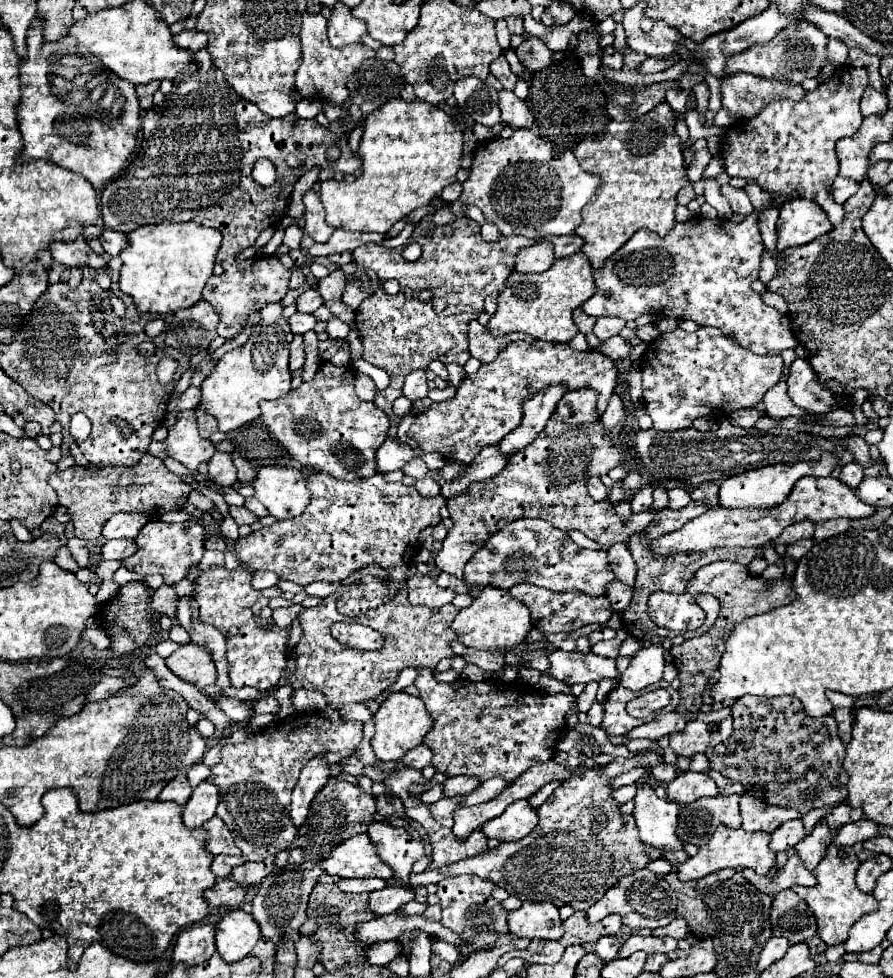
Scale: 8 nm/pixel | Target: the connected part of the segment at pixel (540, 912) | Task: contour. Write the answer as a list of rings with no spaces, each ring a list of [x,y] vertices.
[[[523,902],[519,910],[509,912],[509,932],[523,938],[559,940],[563,936],[559,908],[551,902]]]

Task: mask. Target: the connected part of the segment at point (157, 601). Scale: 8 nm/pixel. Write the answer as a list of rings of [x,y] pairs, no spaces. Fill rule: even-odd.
[[[163,584],[161,588],[157,588],[151,596],[151,612],[161,612],[167,614],[169,618],[175,618],[175,610],[177,610],[177,594],[173,586]]]

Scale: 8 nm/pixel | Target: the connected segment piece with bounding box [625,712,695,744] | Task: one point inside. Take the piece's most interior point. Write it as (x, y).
(663, 724)

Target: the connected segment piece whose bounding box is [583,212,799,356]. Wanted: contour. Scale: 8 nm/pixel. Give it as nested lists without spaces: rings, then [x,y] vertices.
[[[757,212],[745,216],[741,224],[727,218],[703,218],[695,216],[689,222],[677,222],[667,236],[659,236],[651,230],[639,230],[631,240],[617,250],[603,268],[595,270],[597,292],[583,304],[589,316],[617,316],[623,320],[635,320],[641,314],[671,316],[677,320],[693,320],[699,326],[719,328],[725,336],[749,348],[755,354],[781,354],[785,348],[797,348],[793,332],[781,324],[781,312],[767,306],[761,294],[751,290],[751,282],[759,278],[759,264],[763,254],[763,242],[757,226]]]

